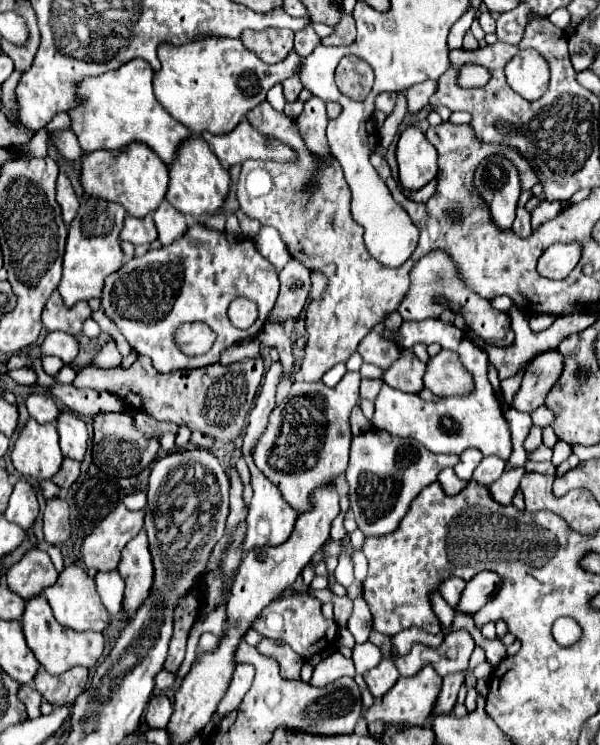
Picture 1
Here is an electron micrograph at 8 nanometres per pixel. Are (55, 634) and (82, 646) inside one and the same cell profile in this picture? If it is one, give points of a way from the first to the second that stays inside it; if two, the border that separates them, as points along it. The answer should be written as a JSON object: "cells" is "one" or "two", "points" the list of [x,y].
{"cells":"one","points":[[69,643]]}

